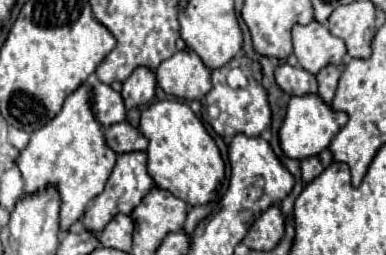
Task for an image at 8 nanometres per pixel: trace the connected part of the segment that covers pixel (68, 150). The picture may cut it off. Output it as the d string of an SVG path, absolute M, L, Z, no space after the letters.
M81 84L67 96L61 112L43 128L31 134L27 148L19 154L17 166L25 180L25 194L55 184L61 194L61 230L67 232L87 210L87 204L103 192L103 186L115 166L117 154L107 146L103 126L93 112L91 86Z

